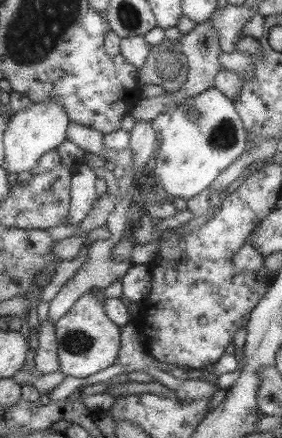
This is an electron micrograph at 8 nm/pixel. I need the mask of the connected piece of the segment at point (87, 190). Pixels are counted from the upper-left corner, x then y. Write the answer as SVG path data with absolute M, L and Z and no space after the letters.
M79 164L76 174L71 180L71 200L67 224L77 225L87 218L94 204L98 201L96 187L96 175L87 164Z

